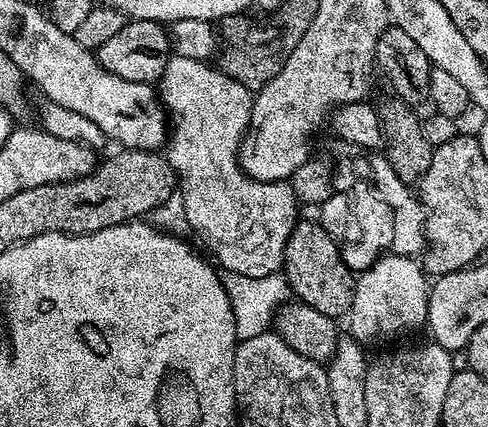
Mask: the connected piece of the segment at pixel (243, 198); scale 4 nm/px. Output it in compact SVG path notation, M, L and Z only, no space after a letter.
M170 56L159 82L161 104L171 118L171 132L163 156L178 175L179 194L185 207L190 232L209 249L228 273L265 277L284 266L287 239L299 220L299 202L292 186L284 181L255 181L242 171L237 160L241 140L249 130L254 90L231 79L209 61Z

